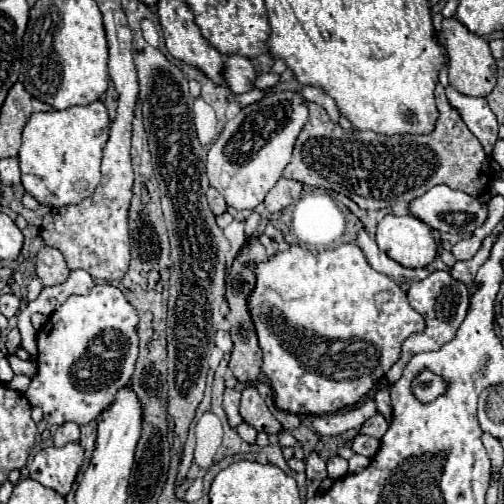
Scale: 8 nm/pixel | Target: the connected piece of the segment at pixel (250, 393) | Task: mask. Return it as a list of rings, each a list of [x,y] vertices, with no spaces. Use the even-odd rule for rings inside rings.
[[[246,387],[242,391],[242,403],[240,403],[240,413],[246,423],[250,423],[256,431],[266,431],[266,433],[280,433],[282,425],[278,419],[268,411],[264,399],[256,391],[256,387]]]

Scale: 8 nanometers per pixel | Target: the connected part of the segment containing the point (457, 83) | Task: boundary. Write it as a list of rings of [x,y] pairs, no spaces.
[[[450,17],[442,21],[442,35],[448,51],[448,79],[450,85],[462,93],[472,97],[486,97],[496,85],[496,59],[488,47],[488,41],[480,35],[470,33],[458,19]]]

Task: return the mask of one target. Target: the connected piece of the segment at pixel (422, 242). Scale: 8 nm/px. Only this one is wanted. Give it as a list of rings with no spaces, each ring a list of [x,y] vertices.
[[[386,215],[378,223],[376,243],[380,251],[404,267],[426,267],[436,257],[432,229],[414,215]]]

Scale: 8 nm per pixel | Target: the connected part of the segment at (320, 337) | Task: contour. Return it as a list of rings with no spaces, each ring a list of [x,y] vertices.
[[[344,243],[336,249],[328,249],[328,251],[322,251],[318,255],[310,253],[308,249],[300,247],[300,245],[290,245],[288,249],[284,251],[278,251],[276,255],[272,255],[268,261],[264,263],[258,263],[254,267],[254,275],[256,275],[256,287],[254,287],[254,293],[250,293],[250,317],[254,321],[254,327],[256,327],[256,335],[258,335],[258,343],[260,343],[260,349],[264,353],[264,363],[262,363],[262,371],[268,375],[270,379],[270,385],[276,393],[276,407],[282,409],[282,411],[288,411],[288,413],[296,413],[296,415],[328,415],[328,413],[336,413],[344,407],[350,407],[354,403],[358,403],[364,395],[368,395],[376,381],[400,359],[400,347],[402,347],[402,341],[412,335],[412,333],[420,333],[424,331],[424,317],[420,313],[416,313],[410,305],[408,305],[408,299],[406,299],[406,293],[398,287],[398,283],[390,277],[386,277],[384,273],[378,273],[374,271],[362,249],[354,243]]]

